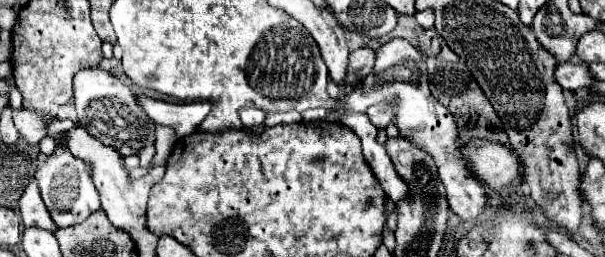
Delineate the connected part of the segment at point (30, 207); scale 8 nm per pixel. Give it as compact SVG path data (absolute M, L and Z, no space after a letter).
M35 179L27 185L27 189L19 201L19 211L21 211L21 219L23 219L25 227L39 225L43 229L53 229L53 233L55 233L57 225L53 225L51 215L47 213L47 207L43 205L43 199L41 199L41 193L39 193Z

